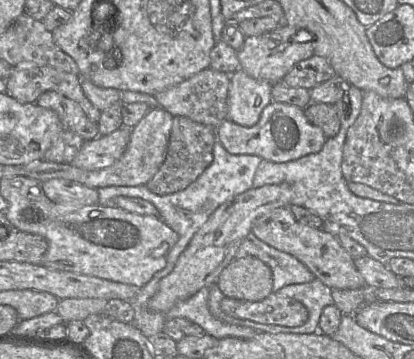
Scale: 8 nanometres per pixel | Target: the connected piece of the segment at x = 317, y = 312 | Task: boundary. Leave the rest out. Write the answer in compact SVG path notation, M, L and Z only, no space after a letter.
M315 278L311 282L284 286L276 292L277 296L300 301L308 310L307 321L295 327L261 324L252 327L257 332L312 334L319 332L319 319L324 307L333 305L332 289Z

